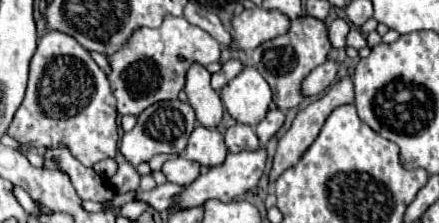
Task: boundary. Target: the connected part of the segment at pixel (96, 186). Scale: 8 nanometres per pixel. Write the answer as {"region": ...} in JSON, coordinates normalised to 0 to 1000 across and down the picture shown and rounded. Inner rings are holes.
{"region":[[[107,668],[103,749],[144,758],[162,794],[162,821],[185,892],[239,901],[239,892],[257,883],[257,839],[239,803],[226,803],[226,785],[212,758],[198,758],[171,704],[162,704],[162,686],[153,686],[153,668]],[[121,704],[130,722],[116,722]]]}

